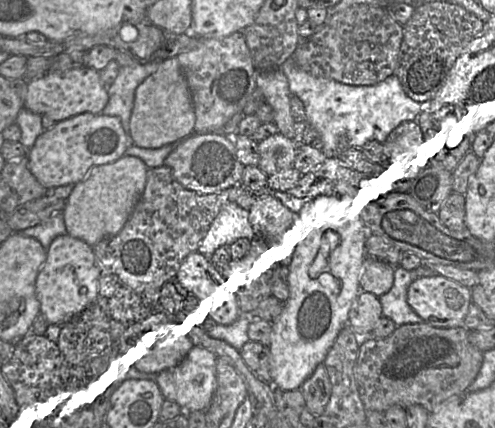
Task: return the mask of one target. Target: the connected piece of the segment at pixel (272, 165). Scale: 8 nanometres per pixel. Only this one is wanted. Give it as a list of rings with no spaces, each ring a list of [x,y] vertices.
[[[276,135],[258,144],[261,159],[259,169],[268,177],[294,168],[299,152],[296,143],[284,135]]]

